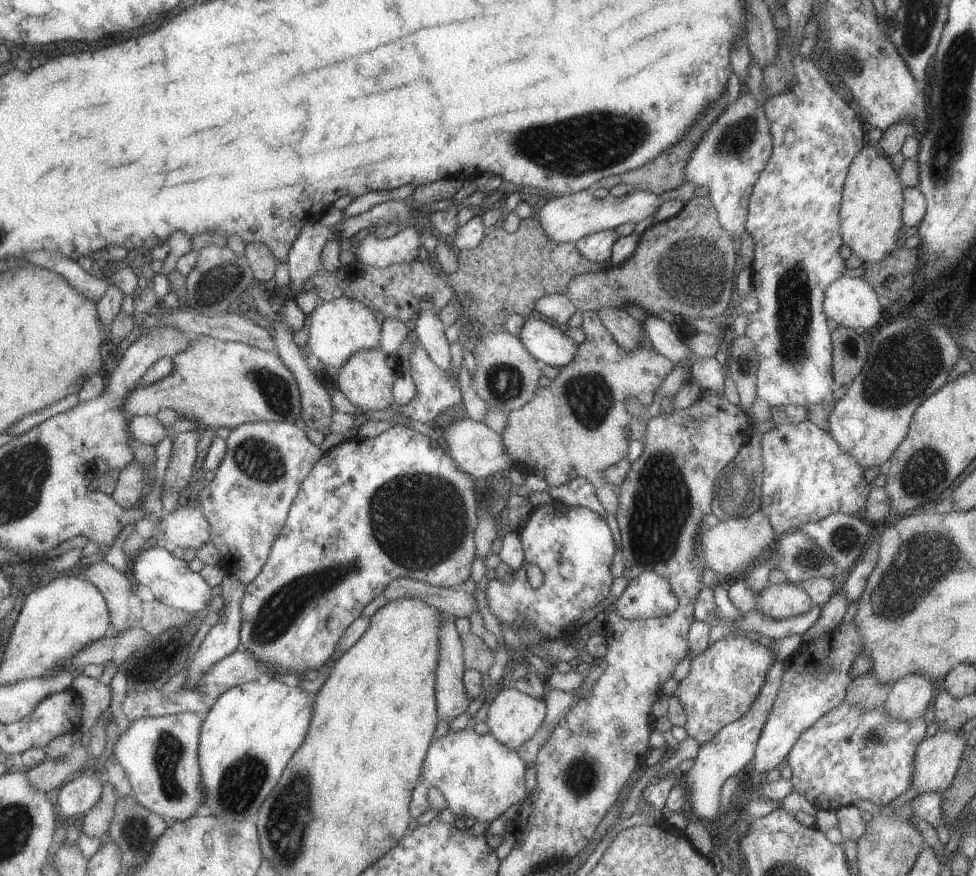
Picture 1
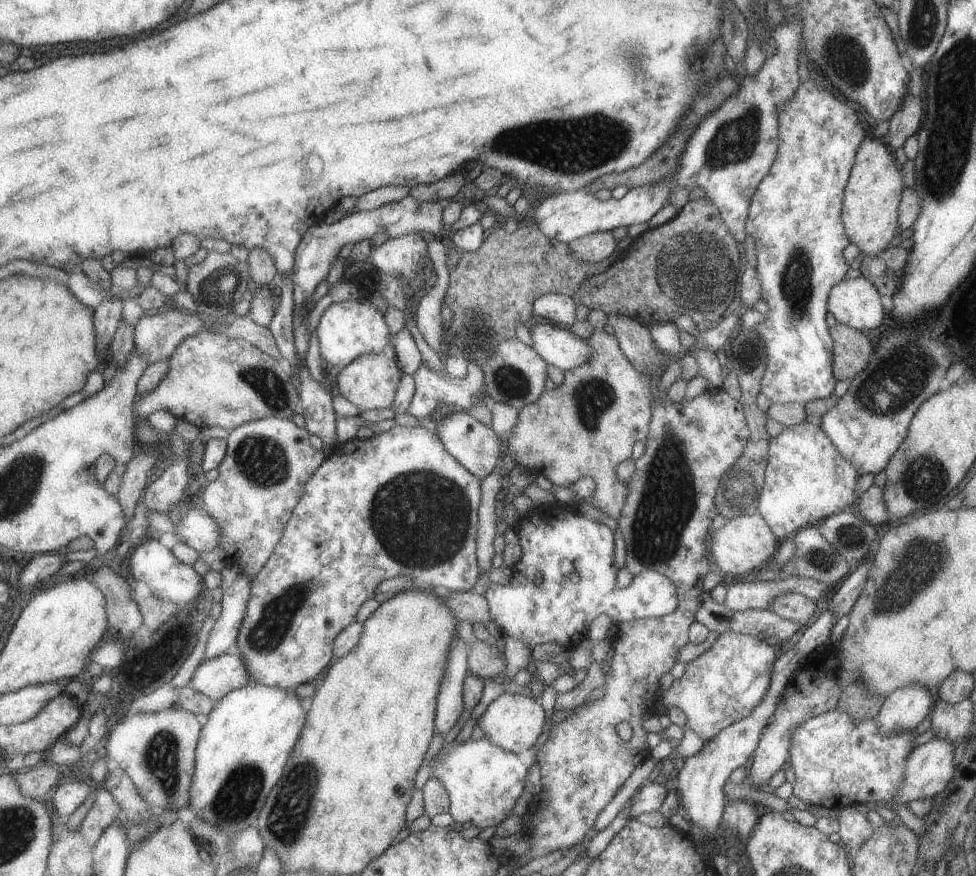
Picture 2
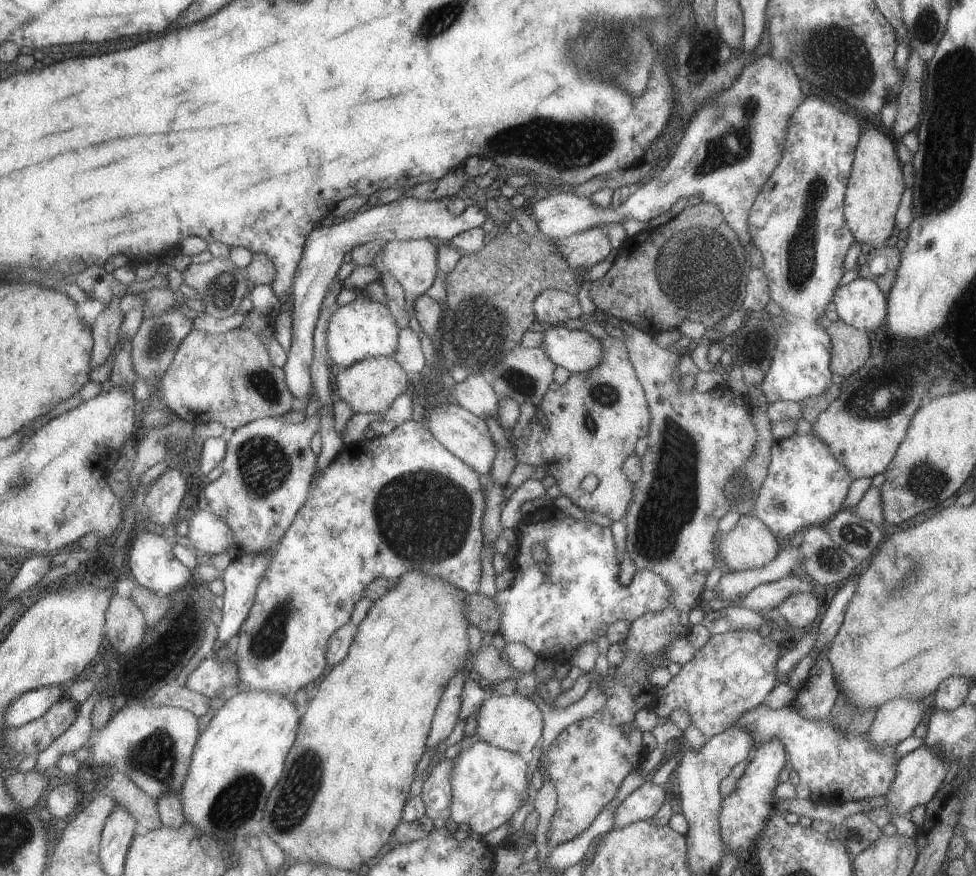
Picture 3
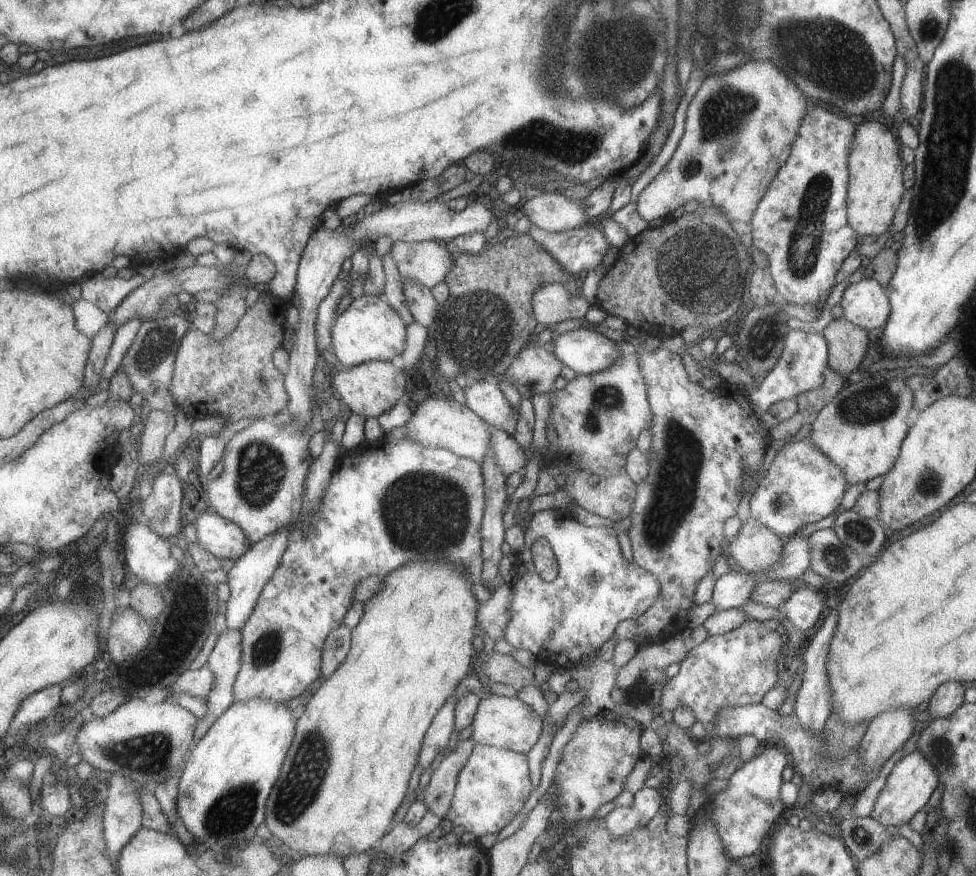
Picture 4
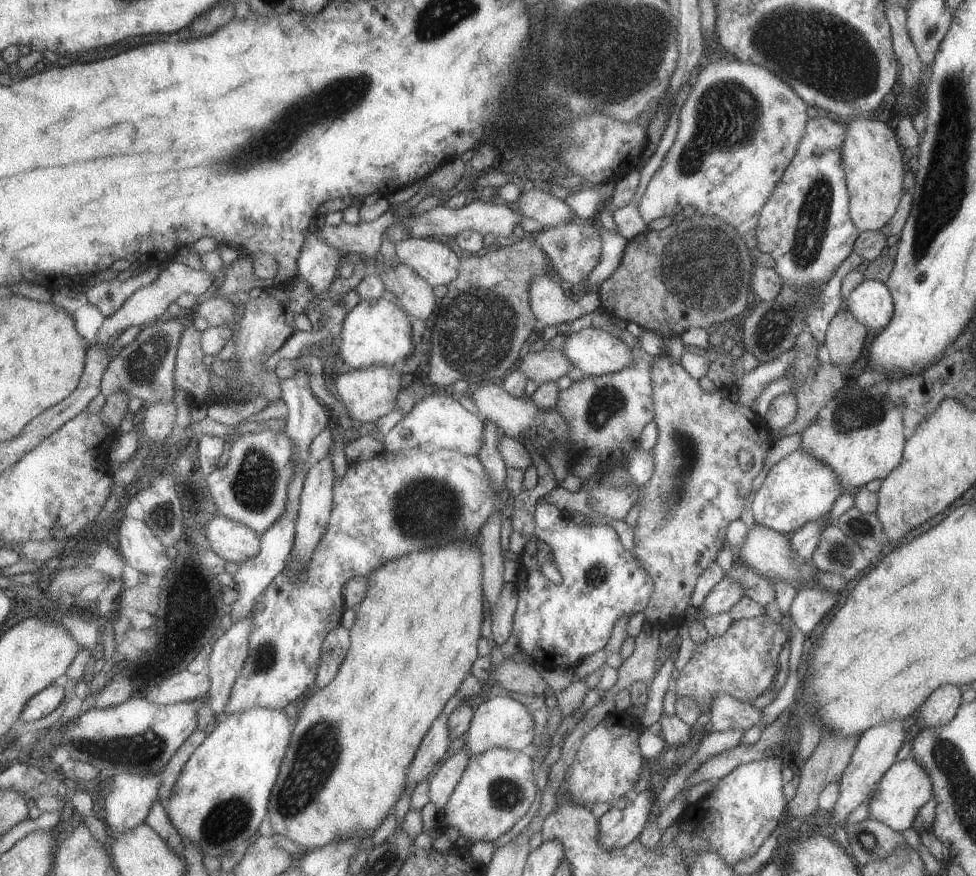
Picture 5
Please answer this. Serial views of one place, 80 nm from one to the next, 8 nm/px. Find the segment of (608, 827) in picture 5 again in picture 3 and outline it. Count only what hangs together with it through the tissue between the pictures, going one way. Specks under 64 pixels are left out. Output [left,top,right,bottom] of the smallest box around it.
[612,781,669,829]

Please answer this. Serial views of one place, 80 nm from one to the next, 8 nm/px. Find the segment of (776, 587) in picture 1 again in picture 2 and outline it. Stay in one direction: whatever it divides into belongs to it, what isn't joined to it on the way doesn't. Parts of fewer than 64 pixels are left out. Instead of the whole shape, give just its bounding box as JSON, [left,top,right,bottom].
[769,593,815,625]

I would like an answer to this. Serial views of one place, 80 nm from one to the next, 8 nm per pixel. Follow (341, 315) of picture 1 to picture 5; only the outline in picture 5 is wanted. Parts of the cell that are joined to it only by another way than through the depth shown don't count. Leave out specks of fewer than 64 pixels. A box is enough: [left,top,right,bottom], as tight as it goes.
[338,297,414,369]

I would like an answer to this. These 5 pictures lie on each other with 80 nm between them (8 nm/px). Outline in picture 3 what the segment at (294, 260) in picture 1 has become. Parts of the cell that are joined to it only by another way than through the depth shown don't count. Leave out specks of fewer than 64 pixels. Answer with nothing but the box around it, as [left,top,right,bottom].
[282,197,485,403]

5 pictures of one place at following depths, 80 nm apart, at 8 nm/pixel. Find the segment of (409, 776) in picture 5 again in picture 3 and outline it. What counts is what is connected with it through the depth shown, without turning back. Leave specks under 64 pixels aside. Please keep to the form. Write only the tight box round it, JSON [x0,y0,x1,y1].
[425,670,467,749]

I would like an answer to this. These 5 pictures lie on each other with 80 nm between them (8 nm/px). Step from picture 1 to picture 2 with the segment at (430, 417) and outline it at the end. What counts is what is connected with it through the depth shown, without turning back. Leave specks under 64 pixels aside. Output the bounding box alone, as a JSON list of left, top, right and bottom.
[407,362,490,418]

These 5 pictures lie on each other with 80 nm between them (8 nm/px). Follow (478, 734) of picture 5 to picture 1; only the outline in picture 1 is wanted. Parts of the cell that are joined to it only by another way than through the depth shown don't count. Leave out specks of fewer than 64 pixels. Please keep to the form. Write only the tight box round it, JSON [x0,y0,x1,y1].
[485,686,546,751]

